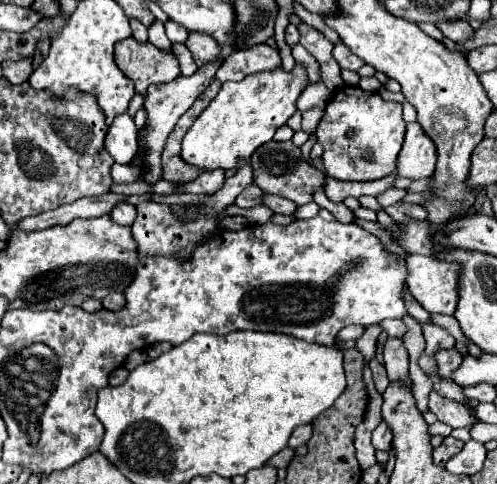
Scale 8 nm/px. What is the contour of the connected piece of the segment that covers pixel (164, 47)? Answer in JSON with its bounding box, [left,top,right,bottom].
[148,22,172,52]

